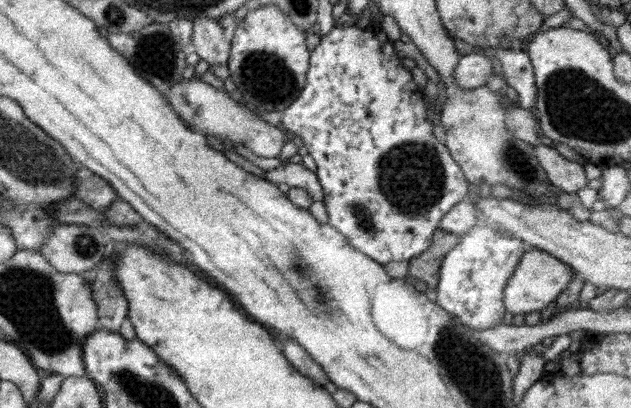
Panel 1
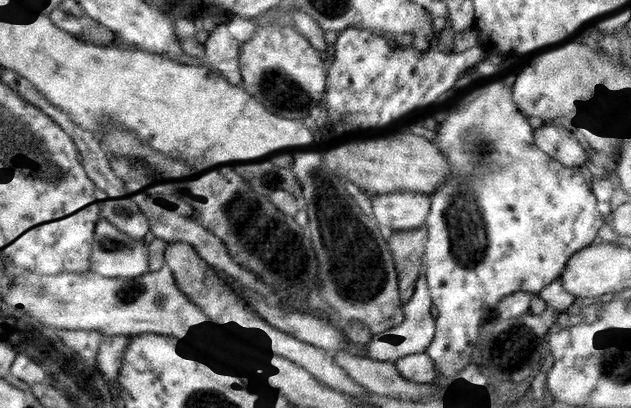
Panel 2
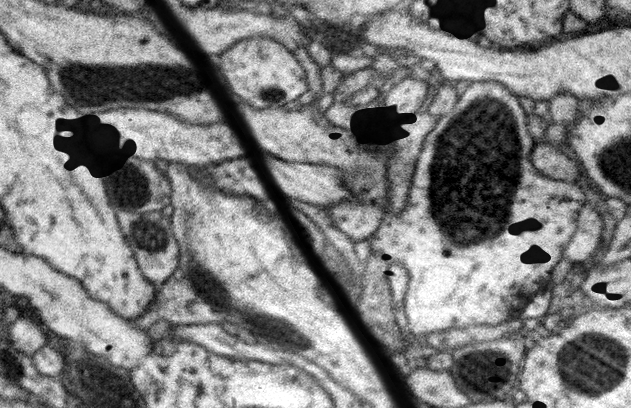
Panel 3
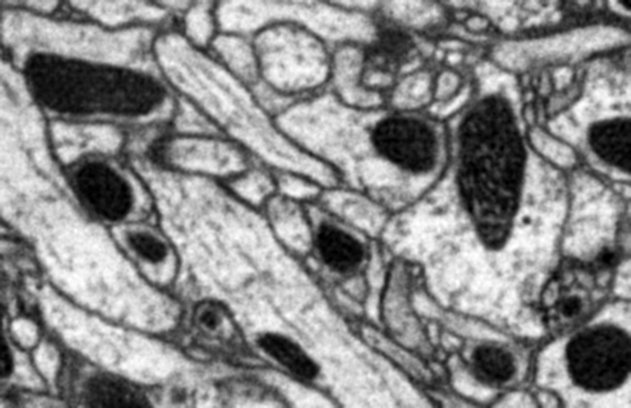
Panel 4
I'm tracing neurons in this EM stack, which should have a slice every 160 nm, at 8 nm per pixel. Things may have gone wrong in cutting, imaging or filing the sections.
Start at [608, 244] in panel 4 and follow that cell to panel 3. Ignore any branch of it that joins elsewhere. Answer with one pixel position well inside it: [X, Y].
[586, 241]

